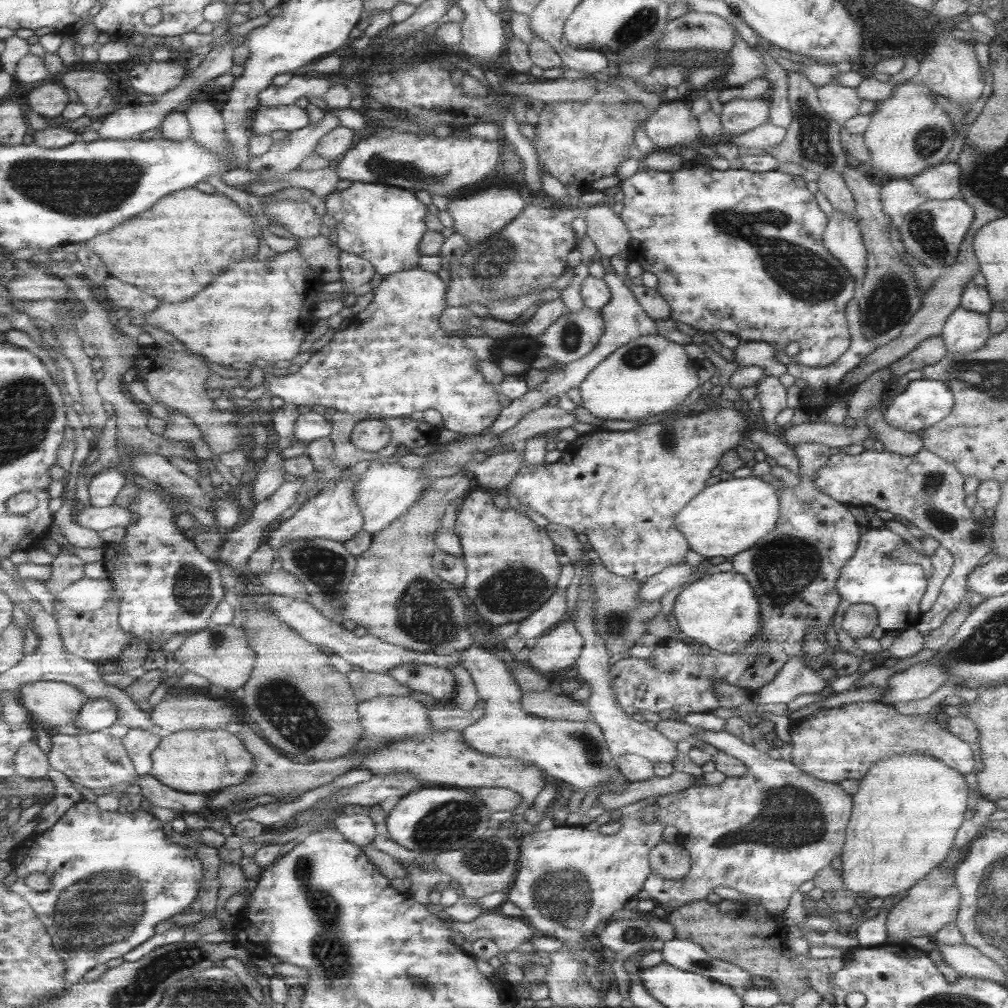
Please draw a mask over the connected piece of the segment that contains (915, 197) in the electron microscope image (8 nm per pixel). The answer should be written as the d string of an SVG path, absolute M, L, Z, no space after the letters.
M892 179L881 187L880 192L884 212L891 218L905 216L927 200L926 194L916 192L916 188L906 179Z

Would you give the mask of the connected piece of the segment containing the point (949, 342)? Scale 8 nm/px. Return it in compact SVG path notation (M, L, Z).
M959 306L941 332L947 353L959 358L963 354L978 351L990 338L988 315L980 312L970 312Z

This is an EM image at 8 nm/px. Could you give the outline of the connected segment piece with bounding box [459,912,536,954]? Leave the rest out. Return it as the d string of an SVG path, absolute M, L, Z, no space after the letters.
M483 912L474 922L459 924L460 931L469 937L478 928L486 928L488 937L497 944L503 954L514 951L519 944L526 942L536 934L535 930L523 918L508 917L493 912Z

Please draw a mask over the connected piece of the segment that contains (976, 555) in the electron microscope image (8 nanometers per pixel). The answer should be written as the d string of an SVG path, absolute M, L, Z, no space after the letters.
M873 449L865 450L858 455L840 452L830 455L828 464L825 464L825 467L821 468L815 476L815 485L836 502L844 503L847 506L874 506L878 511L883 510L894 516L902 516L910 524L925 532L926 535L936 539L942 548L946 548L952 554L955 563L952 565L950 574L944 580L938 599L934 601L933 607L928 612L921 613L915 626L915 629L923 635L936 630L944 622L948 613L954 611L961 602L969 598L965 585L966 577L970 575L975 566L978 566L981 558L992 553L991 521L987 519L977 520L972 516L972 510L966 507L964 480L965 478L956 470L954 464L948 464L946 460L942 460L926 449L922 449L912 456L902 456L886 451L879 452Z

